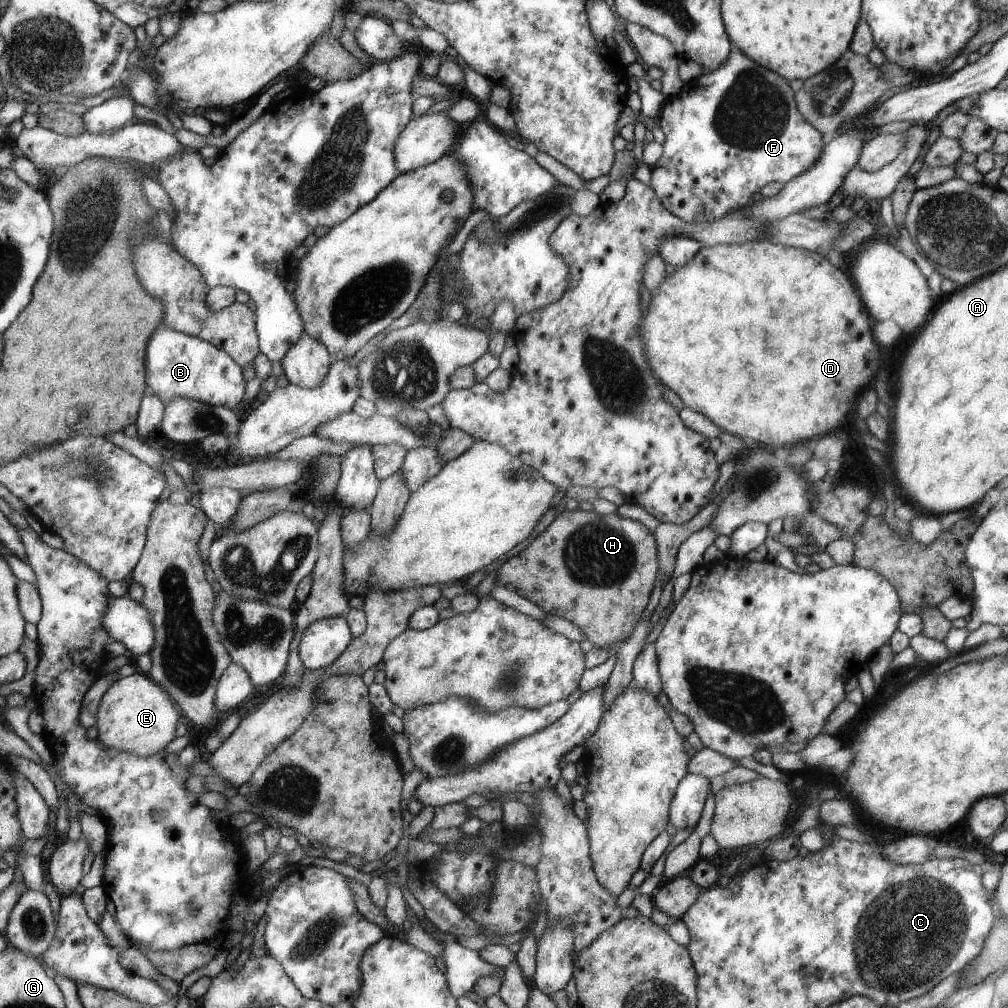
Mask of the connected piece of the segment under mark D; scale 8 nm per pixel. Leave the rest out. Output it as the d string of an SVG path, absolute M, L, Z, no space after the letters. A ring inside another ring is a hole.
M758 239L745 243L703 246L690 262L676 268L672 276L667 276L651 295L652 303L645 320L641 321L639 333L645 342L647 361L653 375L662 386L672 389L676 395L681 396L685 407L706 415L722 430L735 434L739 438L752 438L766 446L792 447L806 439L823 437L826 432L830 432L832 428L838 428L846 420L848 412L854 408L854 400L856 400L856 394L860 392L860 386L864 388L874 378L874 372L880 366L878 343L872 338L870 316L862 308L860 296L856 294L848 274L844 274L840 268L830 266L830 262L824 256L820 256L819 252L814 254L800 247L789 247Z

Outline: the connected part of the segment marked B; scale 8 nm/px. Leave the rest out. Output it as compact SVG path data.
M163 325L158 326L150 335L148 344L150 348L146 348L146 384L165 406L171 400L187 398L232 409L243 401L247 383L244 369L221 348L216 348L197 336L178 332L177 329L169 329Z

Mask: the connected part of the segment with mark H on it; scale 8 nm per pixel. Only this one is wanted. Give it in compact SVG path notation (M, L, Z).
M582 509L565 510L530 541L527 548L501 566L496 583L527 598L548 615L556 615L575 624L596 647L613 650L633 634L654 590L658 572L654 535L640 521L623 518L617 512L601 515Z

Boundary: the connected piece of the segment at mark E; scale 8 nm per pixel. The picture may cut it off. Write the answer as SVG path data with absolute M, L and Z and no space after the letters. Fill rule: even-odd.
M136 670L134 674L116 681L104 697L94 733L107 747L147 757L173 742L178 718L180 714L173 698L154 679Z

